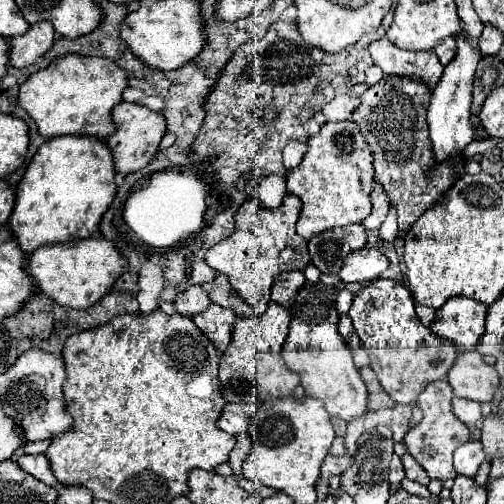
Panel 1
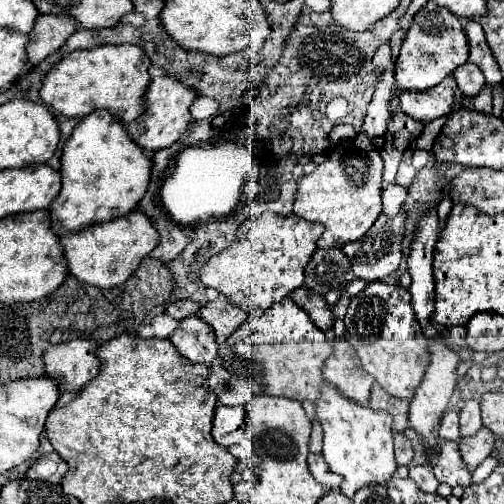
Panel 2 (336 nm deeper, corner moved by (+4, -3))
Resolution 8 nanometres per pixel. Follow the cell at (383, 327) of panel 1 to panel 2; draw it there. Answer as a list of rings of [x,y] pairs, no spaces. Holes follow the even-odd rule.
[[[383,281],[369,283],[359,295],[351,299],[345,315],[345,337],[355,347],[361,367],[375,377],[375,381],[393,397],[411,399],[417,385],[423,381],[427,357],[427,341],[415,319],[411,307],[411,293],[401,285]]]

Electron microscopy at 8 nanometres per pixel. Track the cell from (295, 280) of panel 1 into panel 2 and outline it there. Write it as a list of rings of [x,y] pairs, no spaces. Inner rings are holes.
[[[297,289],[297,293],[293,293],[291,299],[309,313],[309,317],[313,319],[313,323],[315,323],[321,331],[329,331],[329,329],[333,327],[331,307],[327,305],[327,301],[325,301],[321,295],[309,293],[309,289]]]

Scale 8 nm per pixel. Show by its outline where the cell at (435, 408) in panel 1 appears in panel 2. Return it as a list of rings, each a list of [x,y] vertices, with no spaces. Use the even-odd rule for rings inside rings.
[[[439,439],[439,453],[433,455],[433,471],[439,483],[447,483],[451,487],[471,485],[471,471],[459,455],[459,447],[455,441]]]

